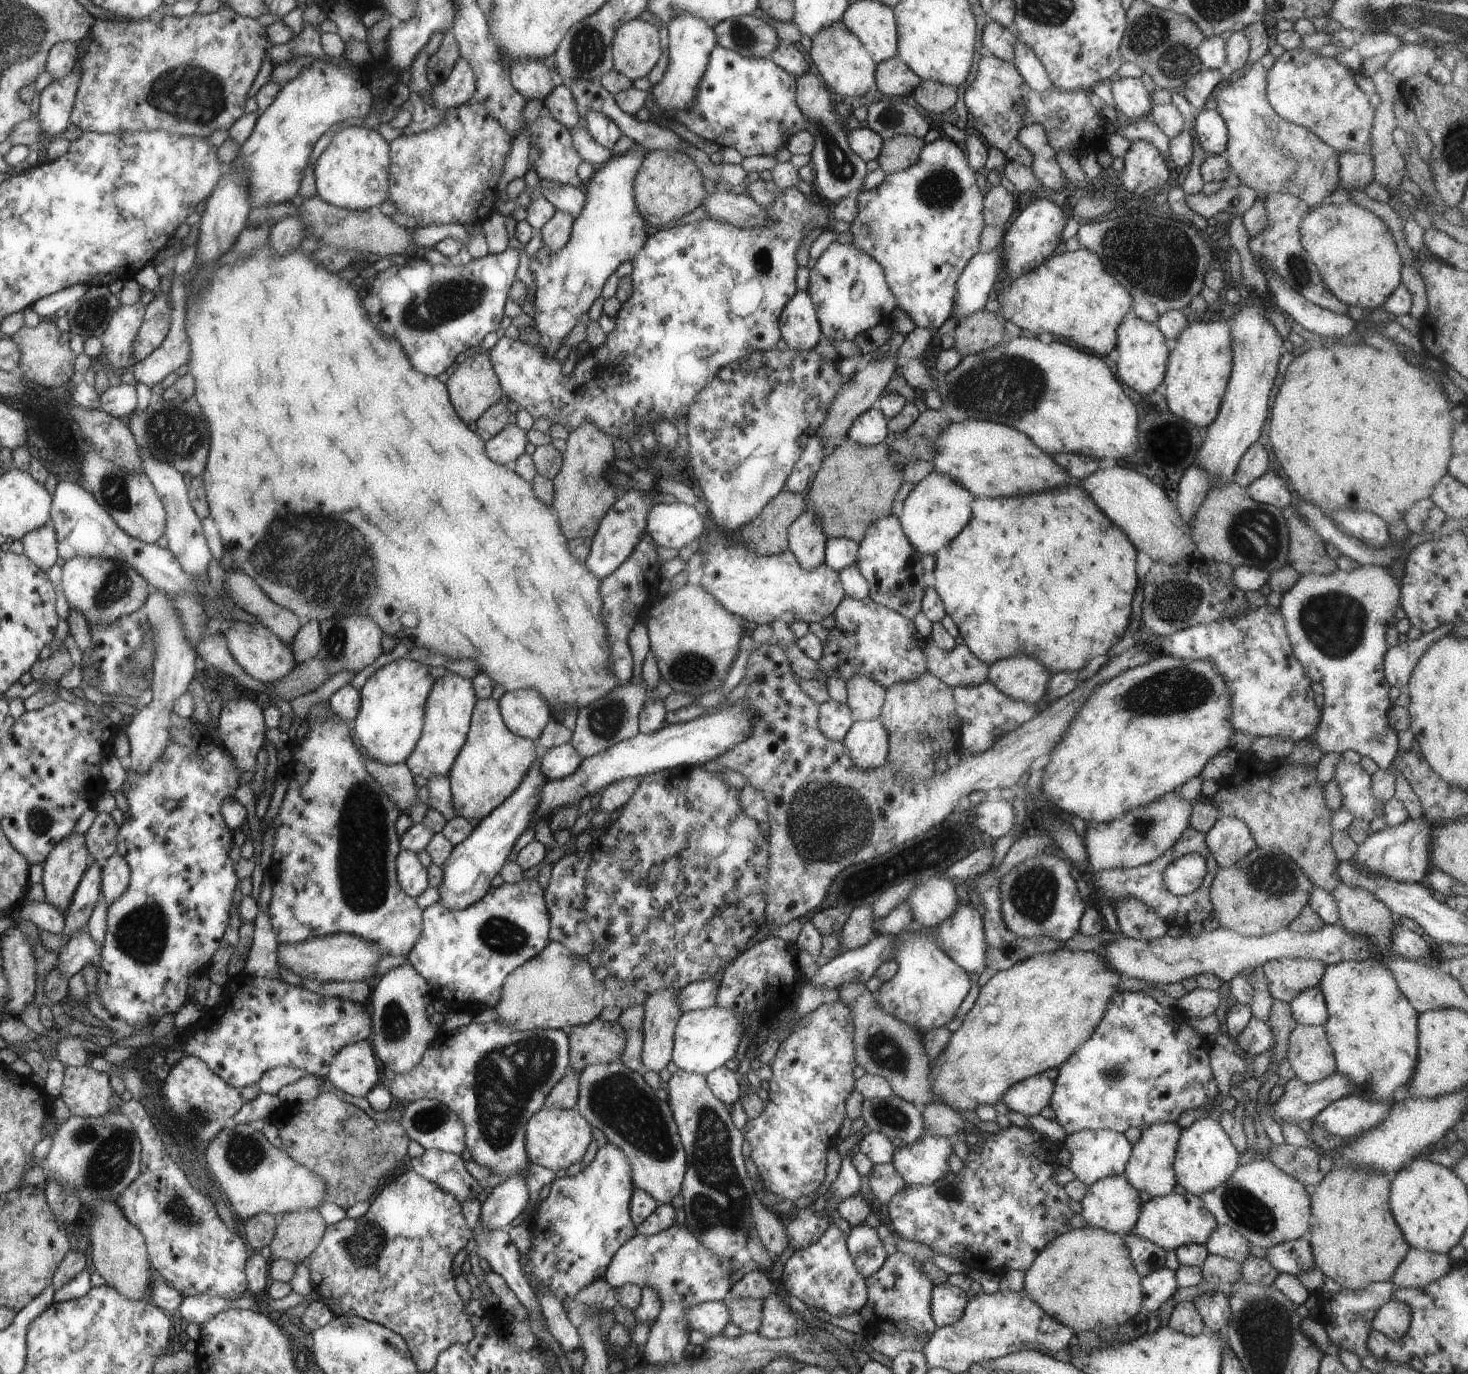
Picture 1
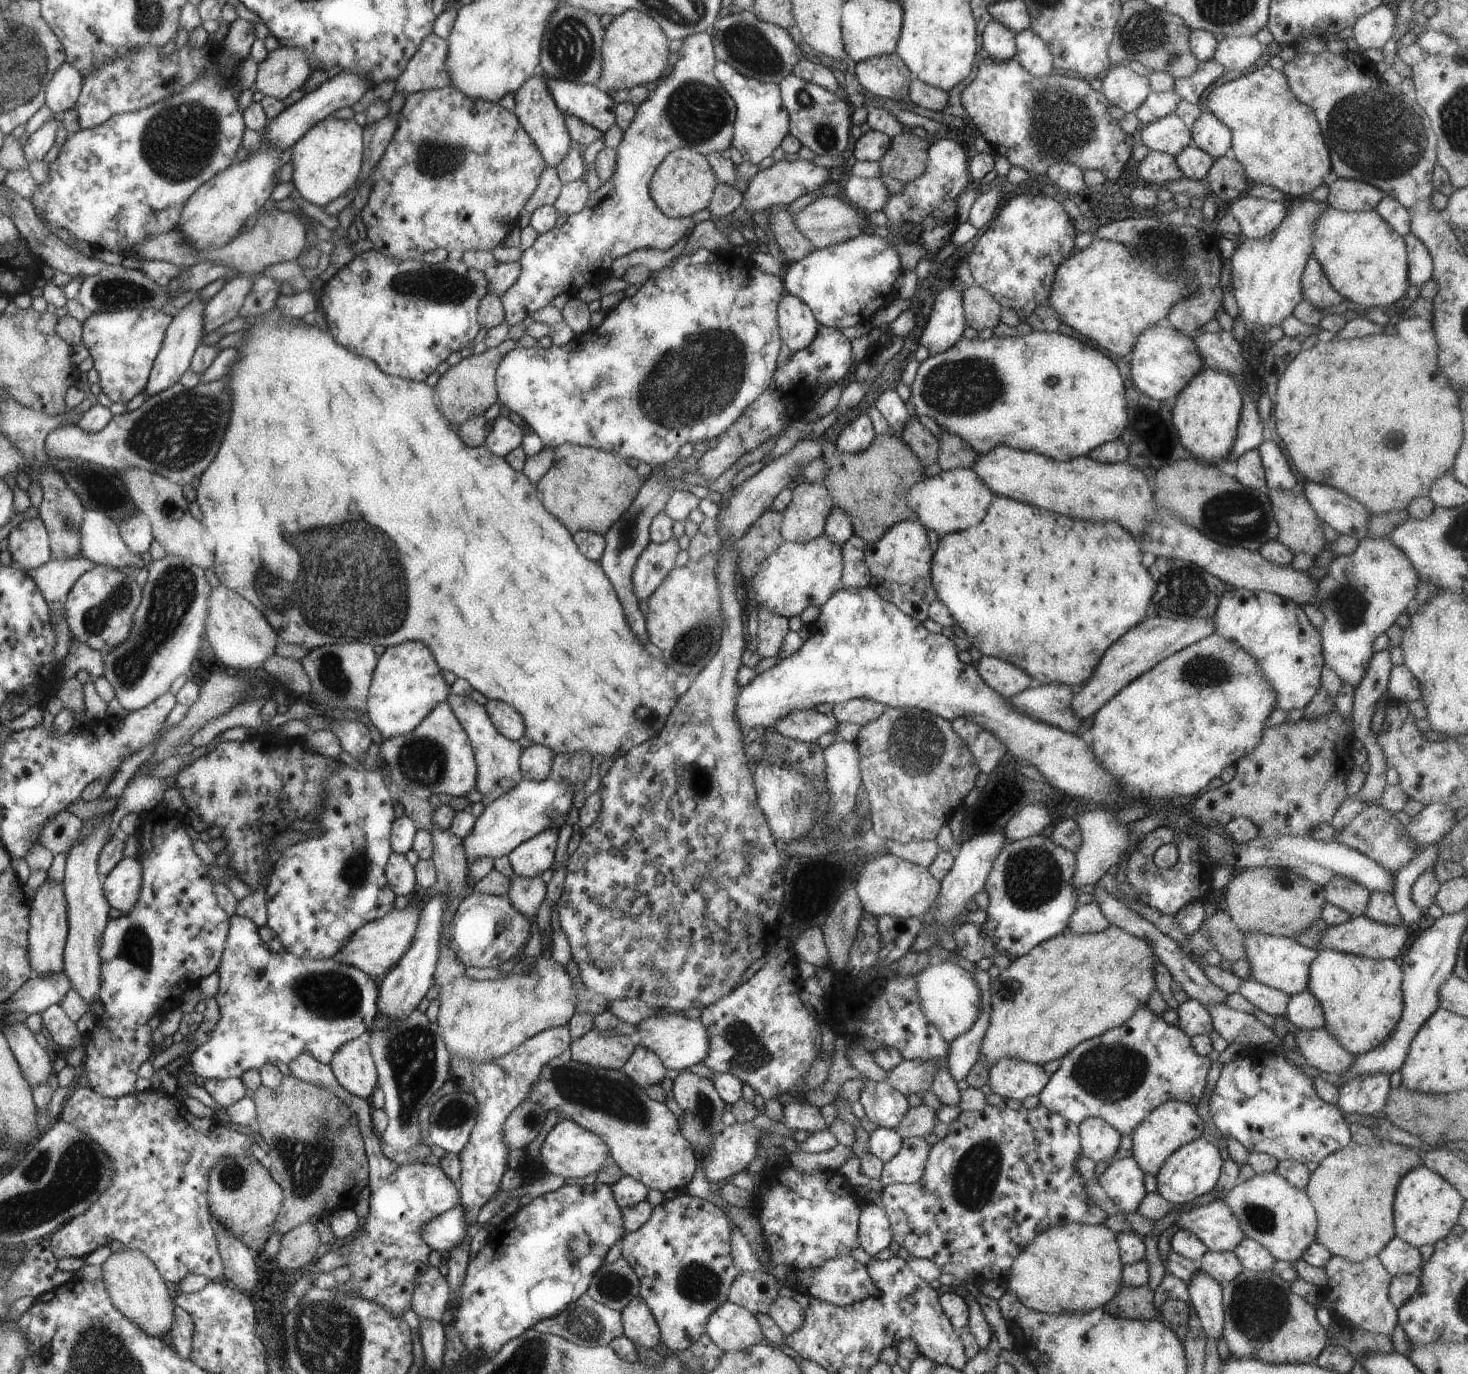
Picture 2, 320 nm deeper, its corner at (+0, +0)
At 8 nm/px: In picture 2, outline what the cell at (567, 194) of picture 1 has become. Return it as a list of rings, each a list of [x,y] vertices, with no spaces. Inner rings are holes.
[[[430,32],[430,35],[422,40],[421,49],[409,61],[405,72],[395,78],[396,91],[408,97],[422,90],[450,87],[446,56],[448,40],[443,40]]]

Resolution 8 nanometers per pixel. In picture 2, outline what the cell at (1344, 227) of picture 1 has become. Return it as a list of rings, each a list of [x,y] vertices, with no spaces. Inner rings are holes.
[[[1326,206],[1326,210],[1318,214],[1318,220],[1314,220],[1313,256],[1334,290],[1344,299],[1362,305],[1366,310],[1376,306],[1395,306],[1405,296],[1409,288],[1407,249],[1404,237],[1397,234],[1375,210],[1347,212]]]

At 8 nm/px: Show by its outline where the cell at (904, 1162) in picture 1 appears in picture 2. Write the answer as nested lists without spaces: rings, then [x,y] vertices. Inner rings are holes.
[[[907,1137],[903,1140],[900,1152],[890,1161],[884,1163],[882,1186],[893,1183],[912,1184],[922,1179],[928,1156],[930,1144],[922,1137]]]

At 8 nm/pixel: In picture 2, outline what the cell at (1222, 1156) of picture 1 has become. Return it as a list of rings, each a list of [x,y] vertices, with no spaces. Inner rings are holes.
[[[1204,1137],[1198,1138],[1178,1148],[1164,1162],[1164,1166],[1155,1176],[1158,1181],[1157,1193],[1174,1206],[1192,1203],[1196,1198],[1200,1198],[1216,1188],[1216,1182],[1222,1174],[1222,1166],[1223,1161],[1219,1148]]]

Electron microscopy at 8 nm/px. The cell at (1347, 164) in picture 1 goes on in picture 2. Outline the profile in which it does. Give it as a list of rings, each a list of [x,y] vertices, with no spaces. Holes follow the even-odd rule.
[[[1338,178],[1329,186],[1327,203],[1337,210],[1363,212],[1375,210],[1384,194],[1370,184]]]

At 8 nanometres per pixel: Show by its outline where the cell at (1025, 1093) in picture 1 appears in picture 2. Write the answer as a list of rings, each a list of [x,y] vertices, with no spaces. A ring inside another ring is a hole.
[[[1000,1060],[990,1068],[987,1085],[993,1094],[1005,1101],[1013,1098],[1023,1101],[1028,1096],[1038,1095],[1049,1082],[1042,1067],[1020,1060]]]

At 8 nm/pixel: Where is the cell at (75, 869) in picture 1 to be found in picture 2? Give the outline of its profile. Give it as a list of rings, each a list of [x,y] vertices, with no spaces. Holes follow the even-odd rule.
[[[46,880],[37,890],[30,904],[30,925],[29,930],[29,958],[36,974],[58,974],[63,972],[65,967],[64,942],[66,941],[66,914],[69,912],[68,902],[65,896],[63,882]]]

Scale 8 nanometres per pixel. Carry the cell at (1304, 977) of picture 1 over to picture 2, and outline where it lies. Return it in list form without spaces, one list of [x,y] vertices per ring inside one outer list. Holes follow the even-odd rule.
[[[1256,932],[1256,934],[1245,934],[1246,960],[1250,962],[1250,979],[1256,980],[1270,988],[1282,990],[1288,996],[1298,995],[1307,990],[1308,978],[1310,976],[1310,964],[1318,956],[1318,951],[1302,944],[1290,937],[1270,936]]]

